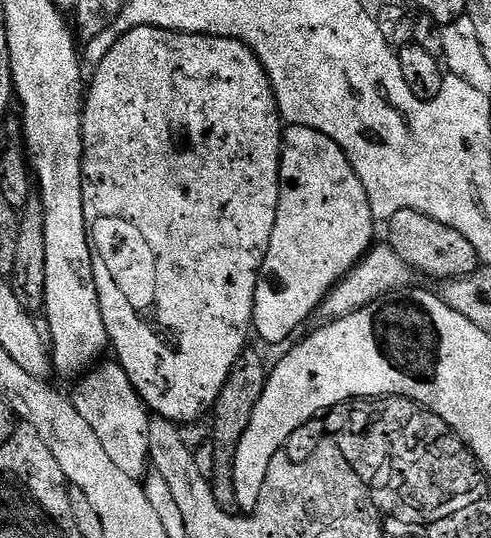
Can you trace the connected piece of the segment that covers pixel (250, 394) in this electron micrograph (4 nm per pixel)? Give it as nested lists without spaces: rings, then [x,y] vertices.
[[[253,349],[243,351],[228,381],[224,381],[224,389],[220,389],[220,397],[216,397],[212,408],[214,420],[210,423],[211,435],[208,446],[212,449],[214,474],[209,476],[210,492],[216,497],[216,505],[231,513],[238,511],[234,484],[236,445],[240,445],[240,437],[244,437],[244,429],[248,429],[248,421],[252,421],[252,409],[256,409],[256,401],[260,401],[264,393],[267,374],[268,363],[266,367],[265,361]]]

